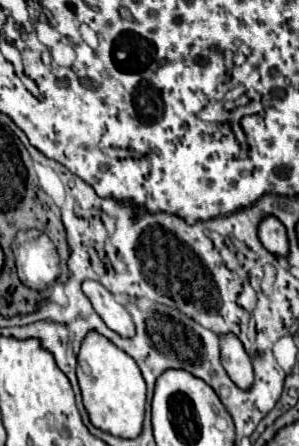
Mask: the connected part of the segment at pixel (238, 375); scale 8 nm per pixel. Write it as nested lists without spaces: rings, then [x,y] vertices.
[[[226,334],[220,338],[222,342],[222,366],[228,372],[230,380],[238,384],[246,392],[250,384],[254,384],[254,372],[252,372],[252,362],[248,354],[244,352],[242,342],[234,334]]]

